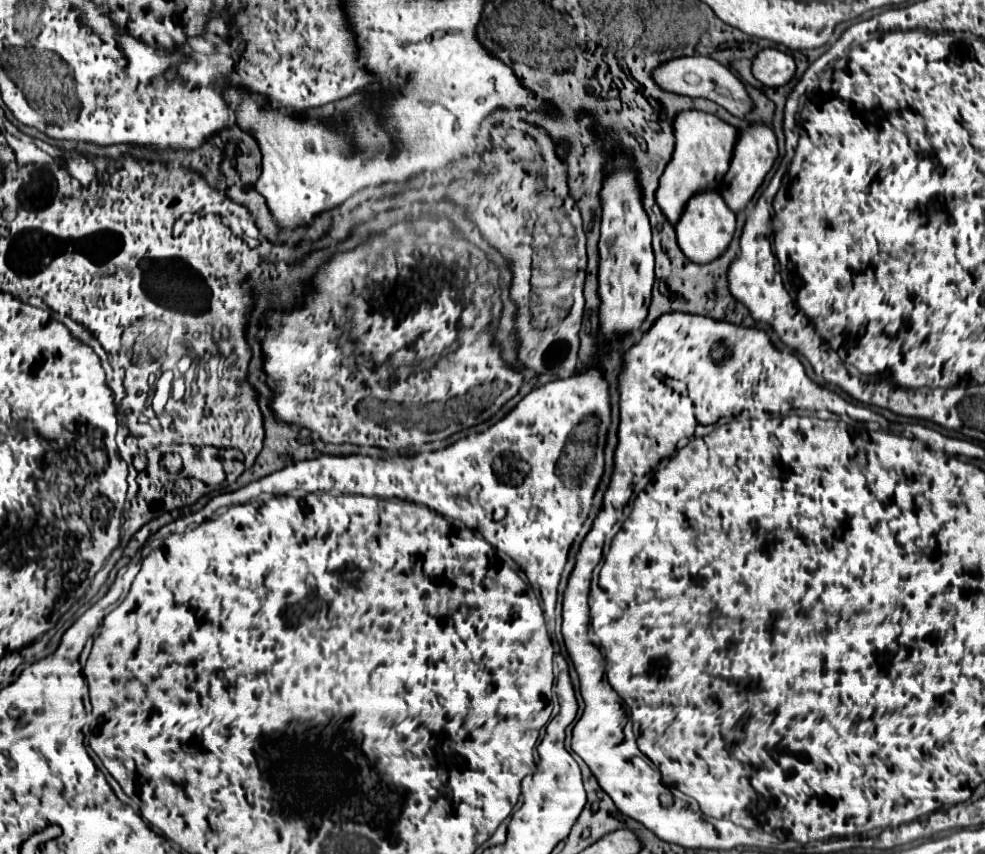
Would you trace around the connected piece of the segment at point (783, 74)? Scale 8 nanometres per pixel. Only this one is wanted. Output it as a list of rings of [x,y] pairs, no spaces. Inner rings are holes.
[[[762,49],[752,63],[752,73],[766,87],[782,87],[794,77],[796,65],[788,53],[778,49]]]

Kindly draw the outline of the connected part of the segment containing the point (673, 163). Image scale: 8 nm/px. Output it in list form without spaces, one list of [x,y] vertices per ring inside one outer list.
[[[684,111],[676,117],[674,135],[676,135],[674,155],[660,177],[660,187],[656,189],[656,203],[672,225],[680,221],[682,211],[690,197],[702,191],[712,191],[722,183],[722,177],[730,167],[734,145],[738,141],[738,129],[718,119],[716,115],[702,111]]]

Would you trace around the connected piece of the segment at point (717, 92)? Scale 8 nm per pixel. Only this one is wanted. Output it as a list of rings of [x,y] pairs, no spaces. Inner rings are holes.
[[[698,55],[698,57],[680,57],[680,59],[666,61],[654,71],[654,79],[660,87],[664,87],[670,93],[710,99],[740,119],[746,119],[754,111],[754,101],[748,95],[748,91],[744,89],[744,83],[728,67],[720,65],[718,61],[714,61],[710,57]]]

